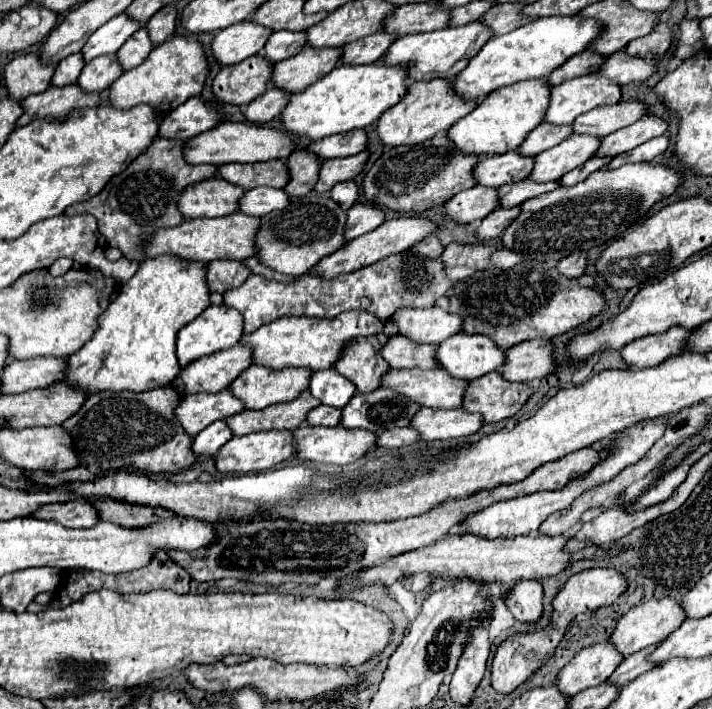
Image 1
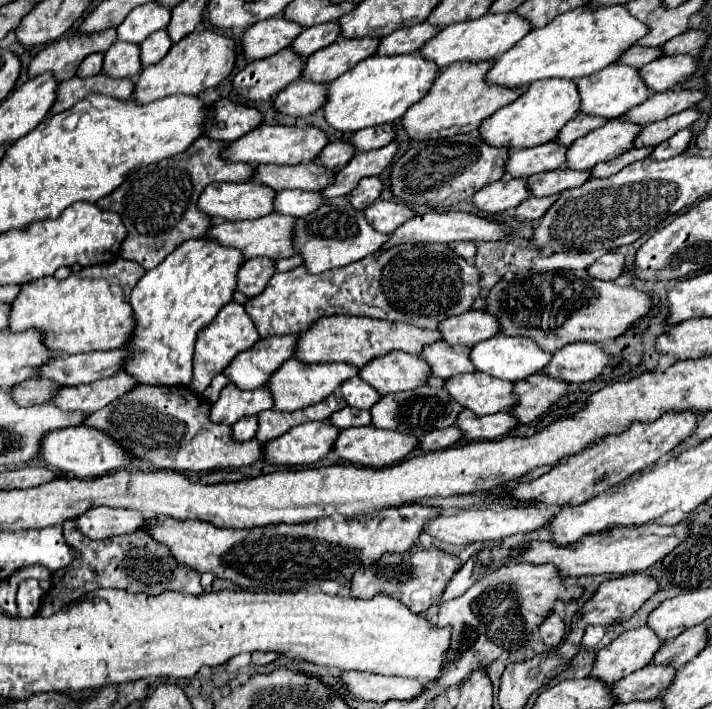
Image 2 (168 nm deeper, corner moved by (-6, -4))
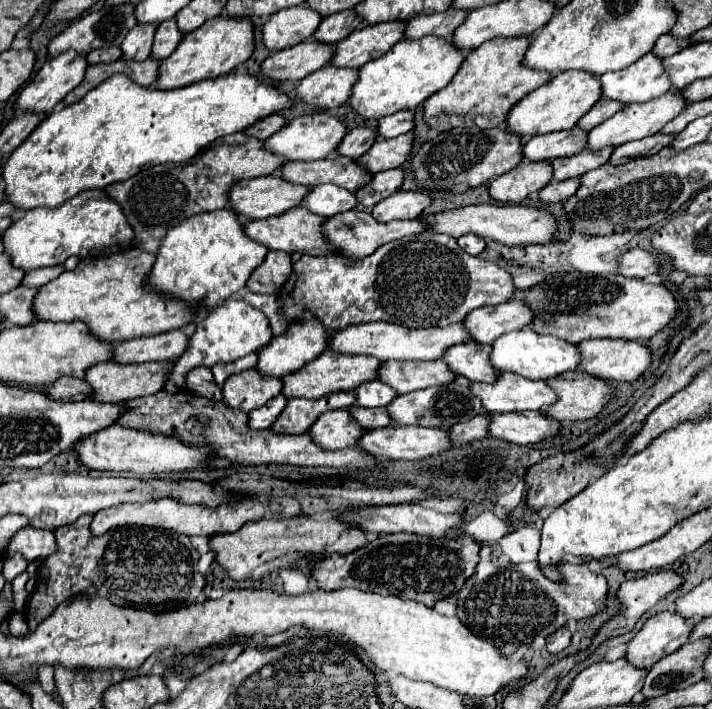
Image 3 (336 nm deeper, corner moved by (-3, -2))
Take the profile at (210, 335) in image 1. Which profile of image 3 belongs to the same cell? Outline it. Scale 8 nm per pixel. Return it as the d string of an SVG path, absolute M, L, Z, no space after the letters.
M227 298L221 306L215 306L213 310L207 312L207 316L197 324L193 336L191 336L191 346L189 350L175 358L173 362L173 372L169 374L169 380L165 384L167 392L177 392L179 388L185 388L187 384L187 372L191 368L199 368L199 366L215 366L217 362L233 362L241 356L251 354L253 350L263 348L267 342L271 340L271 326L267 316L249 306L245 300L239 298Z

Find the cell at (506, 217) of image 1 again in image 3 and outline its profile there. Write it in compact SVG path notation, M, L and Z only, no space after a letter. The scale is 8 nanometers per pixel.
M569 178L569 180L565 180L565 182L549 182L541 192L539 192L539 198L543 200L543 202L565 202L565 200L569 200L575 192L577 192L577 188L579 188L581 184L579 184L579 178L575 180L575 178Z

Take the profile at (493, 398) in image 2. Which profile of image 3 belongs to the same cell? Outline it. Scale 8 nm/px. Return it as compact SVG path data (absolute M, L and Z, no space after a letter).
M501 372L495 384L471 384L487 412L525 412L549 410L557 402L557 394L545 382L533 382L519 374Z

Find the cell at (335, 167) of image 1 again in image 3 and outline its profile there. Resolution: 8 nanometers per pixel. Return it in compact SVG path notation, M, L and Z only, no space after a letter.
M413 132L401 134L397 138L387 138L387 140L379 138L373 144L373 148L369 152L365 152L357 162L361 166L365 166L371 174L385 172L391 168L399 168L407 160L413 142L415 142Z

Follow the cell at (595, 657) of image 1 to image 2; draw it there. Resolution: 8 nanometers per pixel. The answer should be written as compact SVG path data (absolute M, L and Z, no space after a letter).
M646 626L628 630L596 654L590 678L612 686L628 674L644 668L660 646L662 642L656 640L656 634Z

